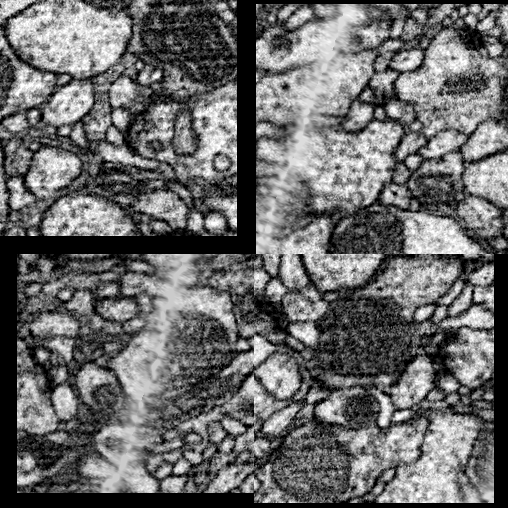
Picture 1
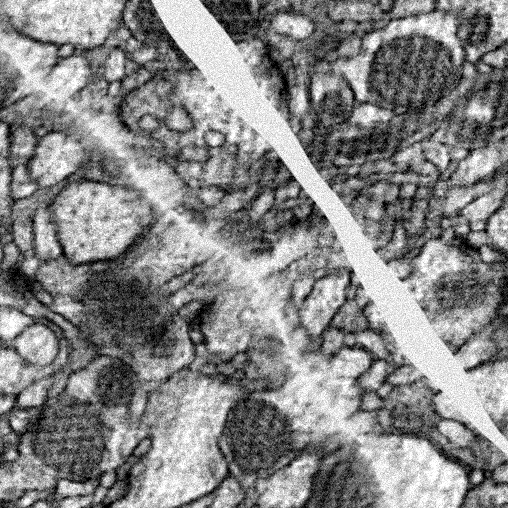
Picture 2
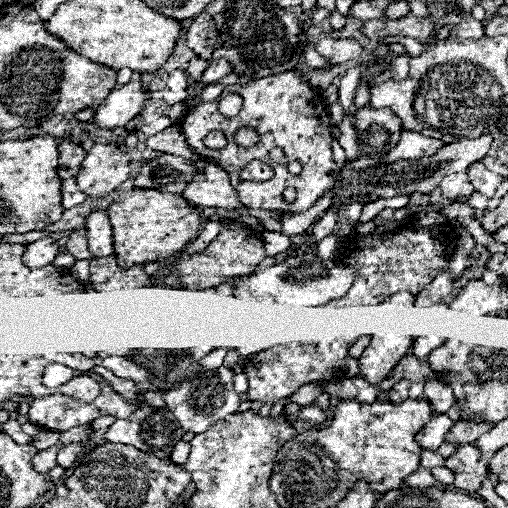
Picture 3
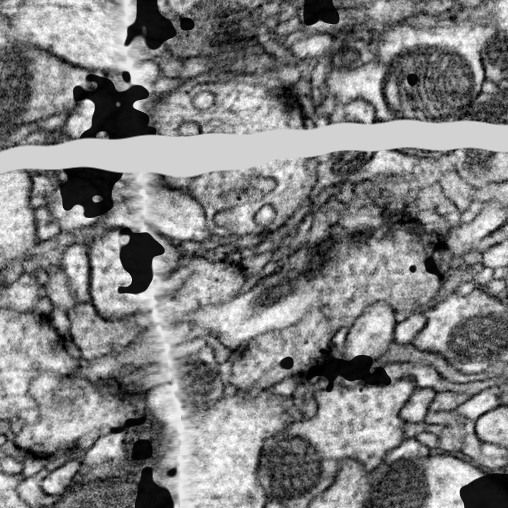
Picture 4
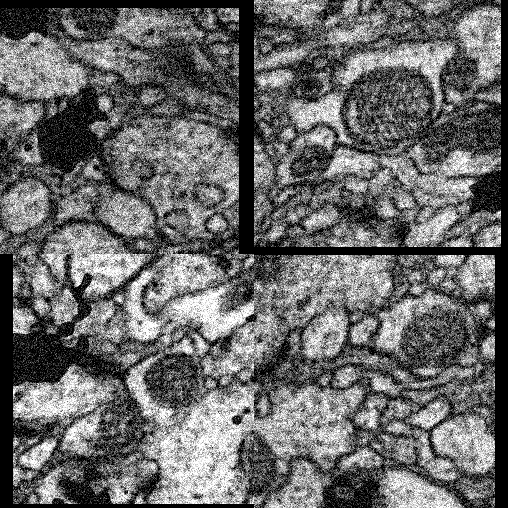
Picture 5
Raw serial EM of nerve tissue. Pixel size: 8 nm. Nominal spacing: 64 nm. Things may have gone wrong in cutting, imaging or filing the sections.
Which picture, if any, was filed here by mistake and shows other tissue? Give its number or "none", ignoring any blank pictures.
none

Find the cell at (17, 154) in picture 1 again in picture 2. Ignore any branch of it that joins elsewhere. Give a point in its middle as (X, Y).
(24, 144)

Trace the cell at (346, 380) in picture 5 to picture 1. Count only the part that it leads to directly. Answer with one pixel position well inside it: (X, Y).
(360, 114)

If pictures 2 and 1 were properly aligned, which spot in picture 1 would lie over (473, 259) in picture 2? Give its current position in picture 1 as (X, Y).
(480, 53)

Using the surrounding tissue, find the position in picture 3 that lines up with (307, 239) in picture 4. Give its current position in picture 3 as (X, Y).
(330, 230)

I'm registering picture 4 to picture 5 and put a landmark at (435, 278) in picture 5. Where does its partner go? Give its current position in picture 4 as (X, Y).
(482, 279)

